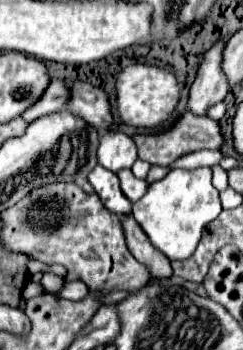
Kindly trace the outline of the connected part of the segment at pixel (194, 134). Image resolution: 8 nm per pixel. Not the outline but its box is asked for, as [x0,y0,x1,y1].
[133,111,225,165]

